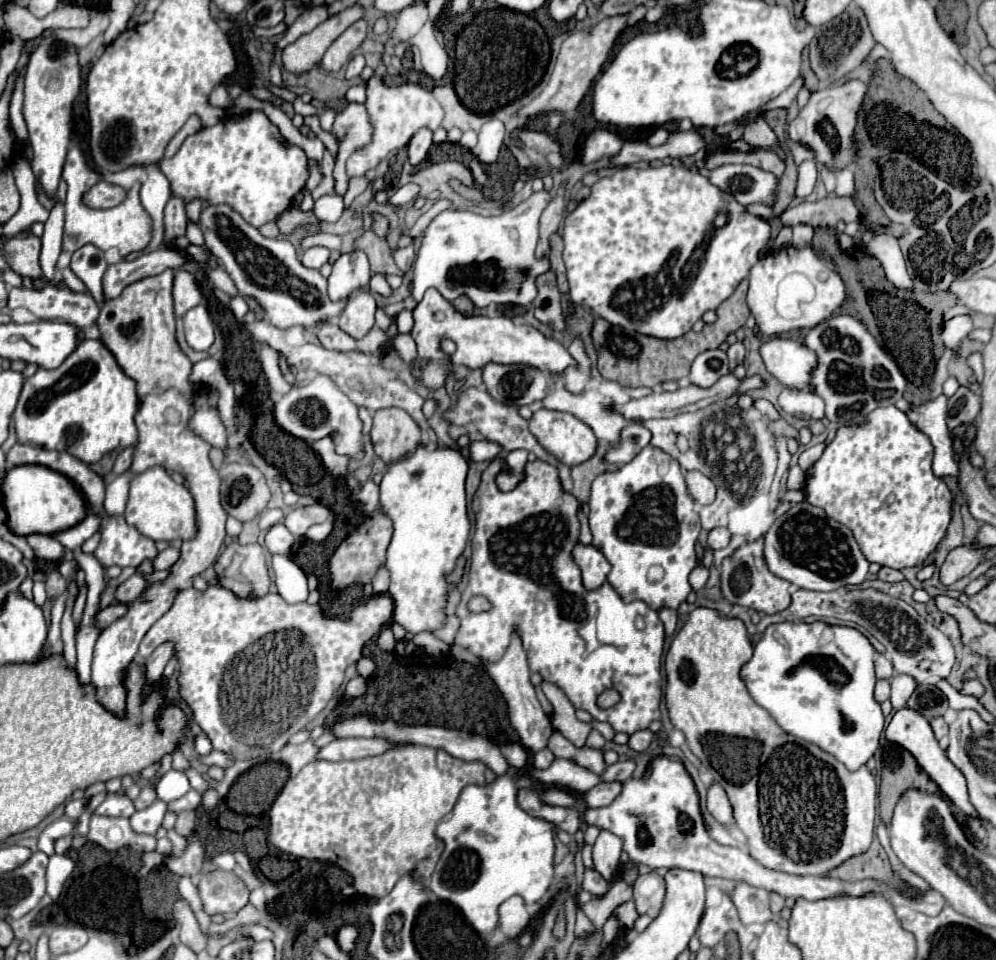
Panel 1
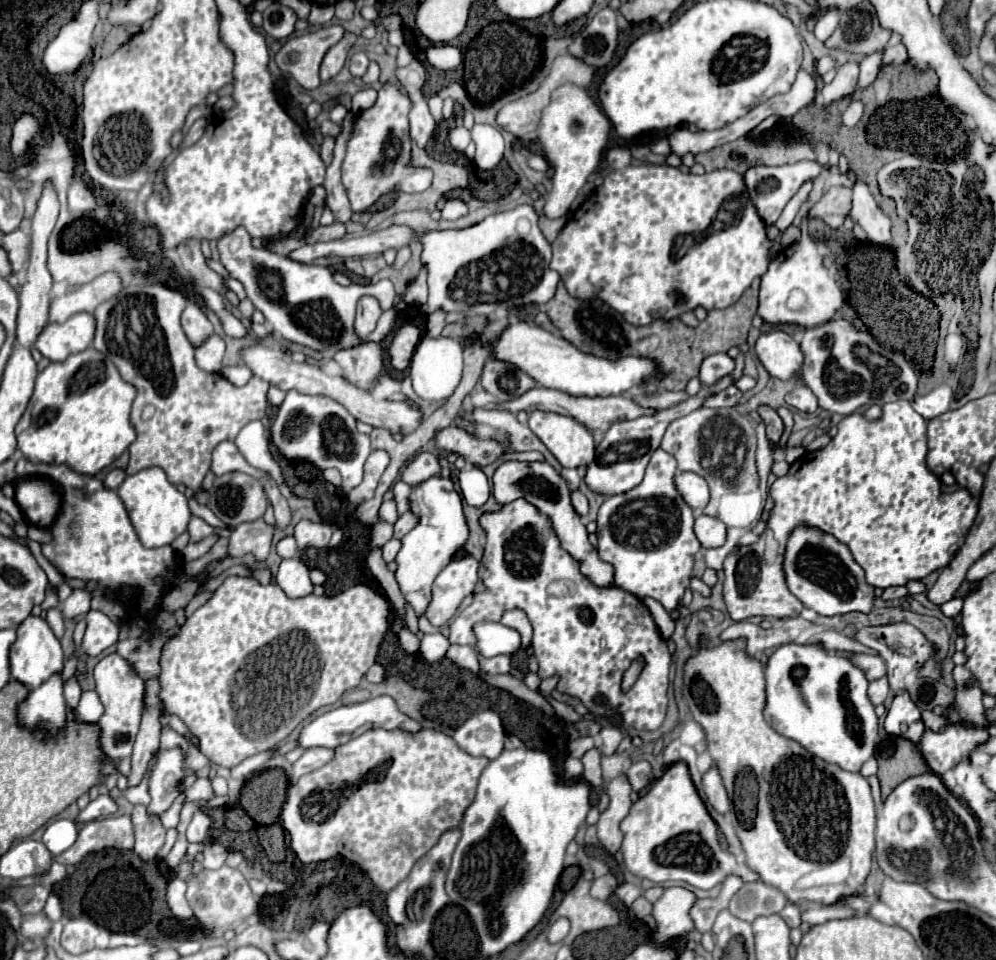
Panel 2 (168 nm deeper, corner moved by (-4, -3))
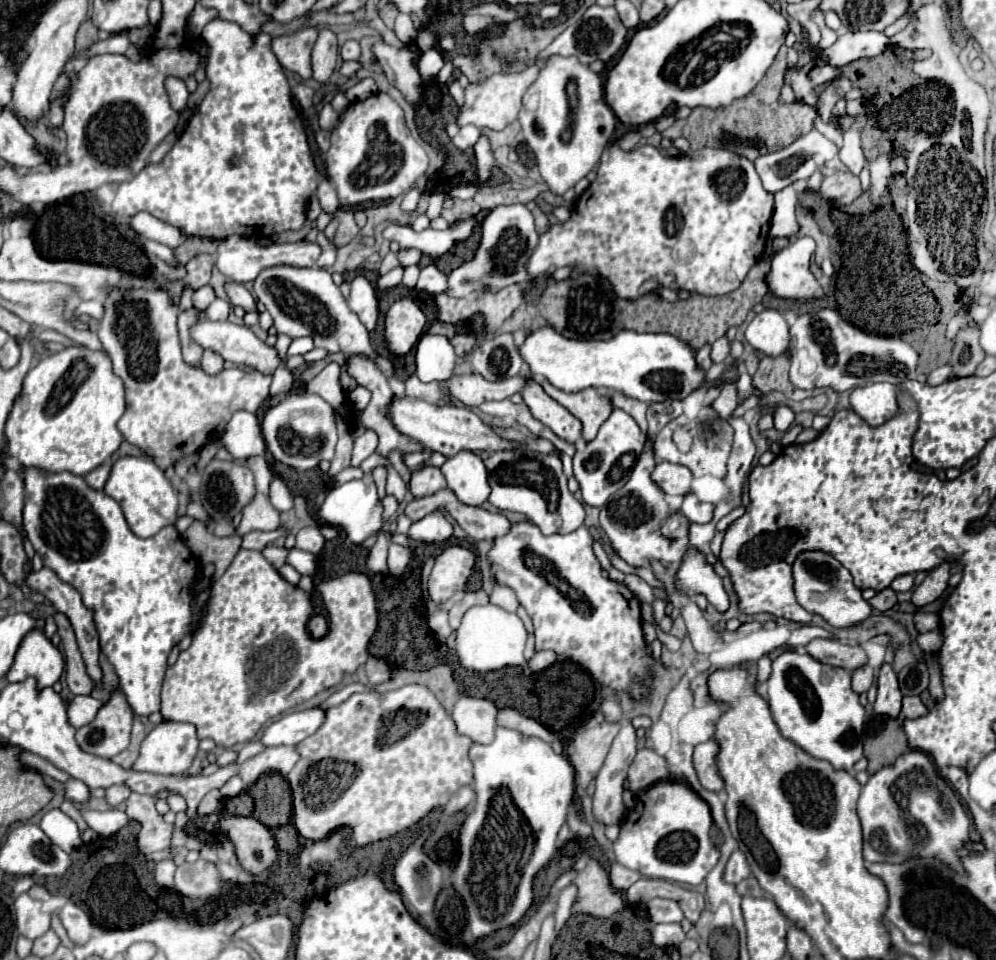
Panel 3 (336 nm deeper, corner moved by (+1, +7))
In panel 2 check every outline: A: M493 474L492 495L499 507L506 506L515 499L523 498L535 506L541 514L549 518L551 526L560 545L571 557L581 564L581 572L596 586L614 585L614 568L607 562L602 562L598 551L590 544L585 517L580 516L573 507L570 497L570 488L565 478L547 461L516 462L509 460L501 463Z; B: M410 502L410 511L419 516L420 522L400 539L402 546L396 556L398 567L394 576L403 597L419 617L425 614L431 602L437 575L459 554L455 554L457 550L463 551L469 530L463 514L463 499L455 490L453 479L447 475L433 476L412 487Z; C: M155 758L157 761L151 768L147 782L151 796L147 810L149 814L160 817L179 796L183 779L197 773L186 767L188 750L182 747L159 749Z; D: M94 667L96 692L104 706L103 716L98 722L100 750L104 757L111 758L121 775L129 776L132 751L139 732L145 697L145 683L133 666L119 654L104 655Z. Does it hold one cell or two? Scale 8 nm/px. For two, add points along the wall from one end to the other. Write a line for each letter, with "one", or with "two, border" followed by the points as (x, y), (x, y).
A: one
B: one
C: one
D: one

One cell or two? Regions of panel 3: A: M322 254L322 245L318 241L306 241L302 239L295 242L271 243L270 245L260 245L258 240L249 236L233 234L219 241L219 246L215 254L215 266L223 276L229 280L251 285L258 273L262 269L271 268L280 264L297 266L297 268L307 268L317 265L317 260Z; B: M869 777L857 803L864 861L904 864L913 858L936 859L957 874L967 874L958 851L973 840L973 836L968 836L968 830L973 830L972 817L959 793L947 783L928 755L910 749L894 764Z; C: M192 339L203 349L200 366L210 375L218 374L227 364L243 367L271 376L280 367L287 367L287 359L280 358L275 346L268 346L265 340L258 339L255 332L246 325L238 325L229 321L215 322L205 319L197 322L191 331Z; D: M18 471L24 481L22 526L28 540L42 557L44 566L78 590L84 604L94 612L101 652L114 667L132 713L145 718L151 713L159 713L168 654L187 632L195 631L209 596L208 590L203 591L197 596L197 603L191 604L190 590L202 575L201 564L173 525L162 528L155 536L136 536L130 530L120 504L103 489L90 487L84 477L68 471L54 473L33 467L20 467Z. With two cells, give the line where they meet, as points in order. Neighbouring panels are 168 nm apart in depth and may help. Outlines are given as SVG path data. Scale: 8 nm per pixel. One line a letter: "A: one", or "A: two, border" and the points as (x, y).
A: one
B: one
C: two, border (203, 349), (213, 349), (226, 364)
D: one

